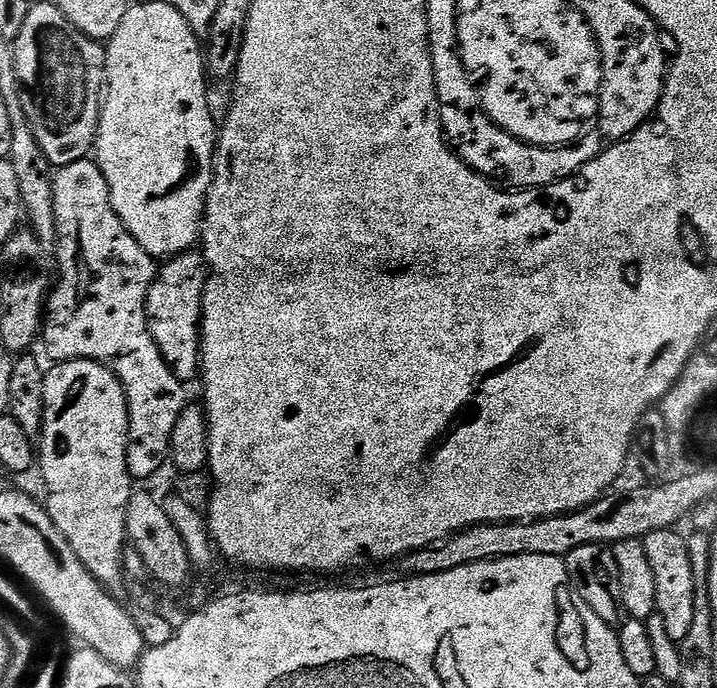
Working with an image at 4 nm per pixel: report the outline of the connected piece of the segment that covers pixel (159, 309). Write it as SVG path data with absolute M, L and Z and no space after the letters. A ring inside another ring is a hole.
M200 250L179 252L159 265L156 281L150 286L146 298L148 329L174 378L191 385L200 370L200 319L204 313L204 291L210 273L208 262Z

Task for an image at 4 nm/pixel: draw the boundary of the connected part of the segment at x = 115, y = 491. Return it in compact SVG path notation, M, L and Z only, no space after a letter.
M65 360L50 367L44 376L44 416L38 438L38 470L48 490L44 505L82 564L109 593L120 598L128 587L123 550L126 506L134 491L128 464L131 416L125 388L110 369L94 360Z

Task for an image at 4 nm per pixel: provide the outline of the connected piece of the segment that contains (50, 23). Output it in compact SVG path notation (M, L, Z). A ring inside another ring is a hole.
M33 3L26 14L26 26L22 26L14 42L14 51L16 78L20 82L20 101L34 130L34 138L38 138L38 146L42 146L42 154L46 154L48 163L56 170L70 166L70 162L85 159L93 151L96 132L100 128L100 109L106 87L105 45L90 39L73 26L60 9L59 3Z

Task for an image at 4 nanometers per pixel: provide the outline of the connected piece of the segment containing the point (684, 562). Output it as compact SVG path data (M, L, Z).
M672 528L654 530L650 535L643 537L646 546L646 558L650 566L654 569L654 590L656 591L656 615L662 618L662 626L666 626L666 634L670 638L679 641L686 638L686 633L694 622L694 598L696 597L696 587L694 586L694 574L692 573L692 553L689 541L684 541L682 537Z

